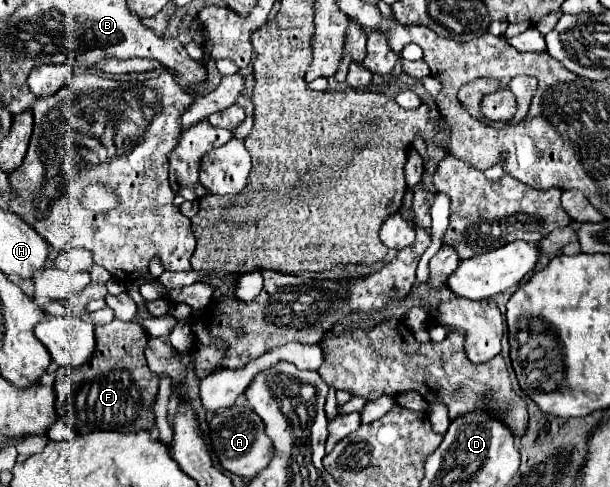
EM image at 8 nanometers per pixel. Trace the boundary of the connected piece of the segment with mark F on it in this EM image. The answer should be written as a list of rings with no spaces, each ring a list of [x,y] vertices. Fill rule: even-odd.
[[[112,320],[106,326],[98,326],[98,352],[94,352],[94,360],[90,364],[82,364],[82,368],[60,368],[58,378],[54,382],[56,388],[56,412],[66,420],[68,426],[78,430],[80,434],[88,434],[94,430],[120,430],[120,432],[136,432],[154,428],[154,412],[152,402],[156,398],[156,374],[146,366],[144,348],[148,336],[144,328],[136,322]]]

